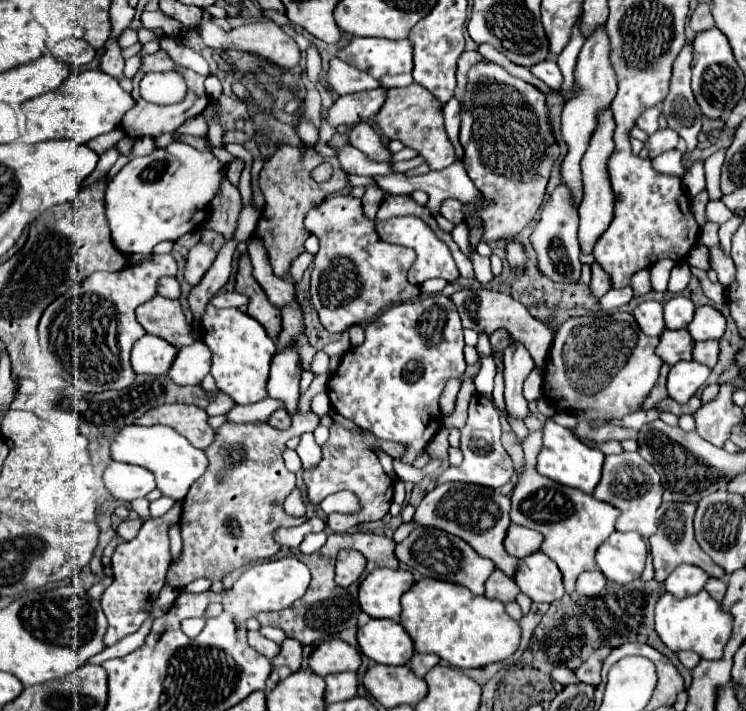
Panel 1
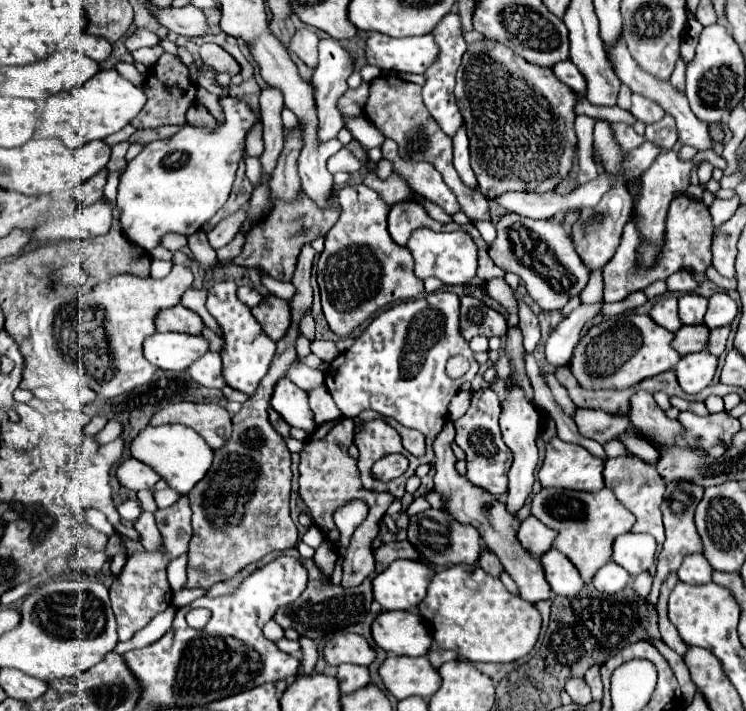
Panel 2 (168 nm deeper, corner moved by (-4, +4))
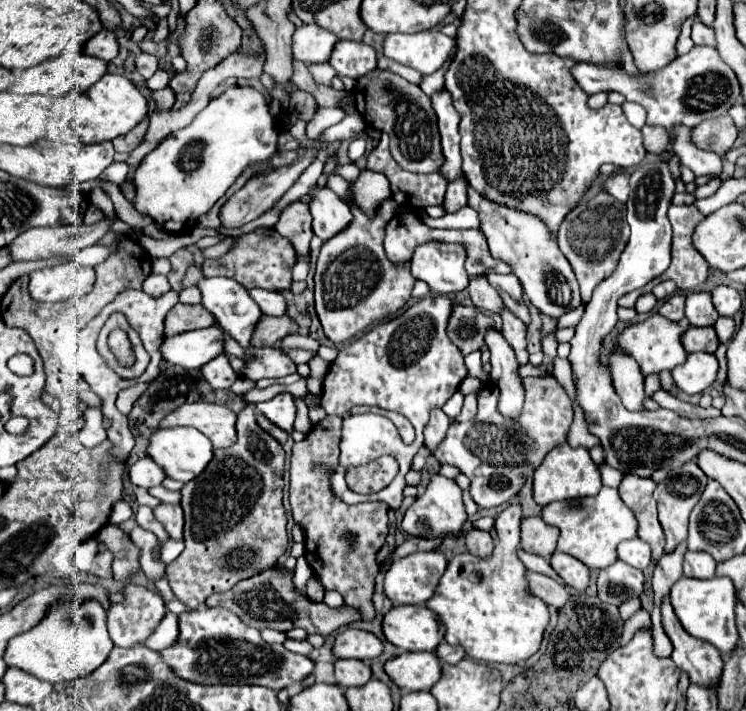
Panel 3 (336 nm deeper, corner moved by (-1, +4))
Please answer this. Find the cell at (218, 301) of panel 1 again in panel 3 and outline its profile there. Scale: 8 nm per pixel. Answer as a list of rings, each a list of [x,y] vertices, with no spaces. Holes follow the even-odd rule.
[[[249,289],[249,295],[251,299],[255,299],[255,303],[265,315],[285,315],[287,303],[279,293],[267,289]]]

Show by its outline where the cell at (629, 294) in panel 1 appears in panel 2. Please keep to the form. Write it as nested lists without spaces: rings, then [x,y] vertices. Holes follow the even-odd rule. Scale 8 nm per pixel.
[[[602,303],[580,305],[564,321],[560,321],[560,325],[550,333],[550,337],[546,341],[546,359],[550,365],[560,367],[560,365],[570,363],[584,323],[592,321],[598,315],[600,307],[602,307]]]

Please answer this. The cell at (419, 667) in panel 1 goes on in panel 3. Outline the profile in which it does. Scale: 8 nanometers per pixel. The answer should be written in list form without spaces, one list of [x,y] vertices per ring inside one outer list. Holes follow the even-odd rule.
[[[441,641],[439,647],[435,649],[435,655],[439,657],[441,663],[451,663],[451,665],[455,665],[457,661],[461,661],[461,659],[465,657],[465,651],[463,651],[461,647],[453,647],[453,645]]]

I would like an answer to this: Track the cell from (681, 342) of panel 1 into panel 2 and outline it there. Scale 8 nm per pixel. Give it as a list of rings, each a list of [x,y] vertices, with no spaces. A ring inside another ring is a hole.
[[[682,325],[676,331],[672,347],[680,355],[704,351],[706,345],[708,345],[708,335],[710,335],[710,329],[706,325]]]

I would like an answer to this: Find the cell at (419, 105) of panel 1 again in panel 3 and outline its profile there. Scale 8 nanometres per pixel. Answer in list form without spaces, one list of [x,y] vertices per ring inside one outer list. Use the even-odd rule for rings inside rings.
[[[375,69],[357,79],[353,95],[355,107],[365,123],[389,133],[391,155],[403,169],[413,173],[439,173],[439,167],[443,167],[443,155],[439,151],[437,119],[429,97],[419,89],[419,85],[409,83],[391,71]]]

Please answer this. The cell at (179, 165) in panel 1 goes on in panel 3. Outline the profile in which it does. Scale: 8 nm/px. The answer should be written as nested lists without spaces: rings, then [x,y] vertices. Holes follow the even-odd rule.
[[[251,87],[227,89],[197,113],[191,125],[167,135],[151,151],[133,175],[133,207],[151,217],[167,233],[187,233],[197,217],[205,215],[217,199],[225,195],[239,173],[257,161],[269,159],[277,151],[277,121],[269,115],[265,95]]]

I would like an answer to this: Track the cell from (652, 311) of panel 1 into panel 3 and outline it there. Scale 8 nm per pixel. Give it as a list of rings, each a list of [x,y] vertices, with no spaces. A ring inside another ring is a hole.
[[[671,295],[665,303],[661,303],[659,307],[659,315],[667,317],[669,321],[681,321],[685,317],[683,313],[683,305],[685,303],[685,295]]]

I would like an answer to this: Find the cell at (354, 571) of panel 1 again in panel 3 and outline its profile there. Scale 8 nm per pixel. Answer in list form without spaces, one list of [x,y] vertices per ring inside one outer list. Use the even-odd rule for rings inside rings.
[[[327,417],[317,423],[301,443],[293,445],[291,455],[291,509],[295,521],[307,533],[307,561],[317,573],[325,589],[335,589],[343,595],[345,603],[359,609],[363,621],[375,617],[371,607],[371,595],[375,587],[375,575],[379,565],[375,563],[377,551],[383,547],[387,537],[387,503],[357,503],[347,505],[331,491],[327,471],[339,465],[339,435],[341,435],[341,417]],[[319,461],[327,461],[323,467]]]

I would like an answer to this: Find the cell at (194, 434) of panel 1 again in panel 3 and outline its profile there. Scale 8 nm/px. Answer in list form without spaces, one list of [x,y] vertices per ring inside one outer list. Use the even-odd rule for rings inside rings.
[[[197,401],[171,411],[163,419],[161,427],[177,427],[177,425],[195,427],[209,437],[215,449],[219,449],[219,447],[231,447],[237,441],[235,419],[237,419],[235,413],[225,405]]]

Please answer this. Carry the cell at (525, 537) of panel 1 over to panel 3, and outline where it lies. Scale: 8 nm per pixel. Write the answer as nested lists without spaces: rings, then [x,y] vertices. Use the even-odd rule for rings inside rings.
[[[527,517],[521,523],[521,549],[527,553],[535,553],[543,559],[549,559],[555,551],[559,537],[559,529],[547,525],[539,517]]]

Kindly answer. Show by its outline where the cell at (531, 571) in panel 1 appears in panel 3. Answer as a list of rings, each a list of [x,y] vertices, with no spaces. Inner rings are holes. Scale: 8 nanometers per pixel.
[[[555,551],[549,557],[549,565],[555,569],[555,573],[563,579],[563,583],[567,587],[573,587],[577,591],[585,591],[587,589],[589,569],[583,563],[579,563],[575,557]]]

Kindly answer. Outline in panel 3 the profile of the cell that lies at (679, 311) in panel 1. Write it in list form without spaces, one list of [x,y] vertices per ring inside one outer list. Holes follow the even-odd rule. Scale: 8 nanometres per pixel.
[[[689,293],[685,299],[685,317],[695,327],[712,326],[719,317],[709,293]]]

